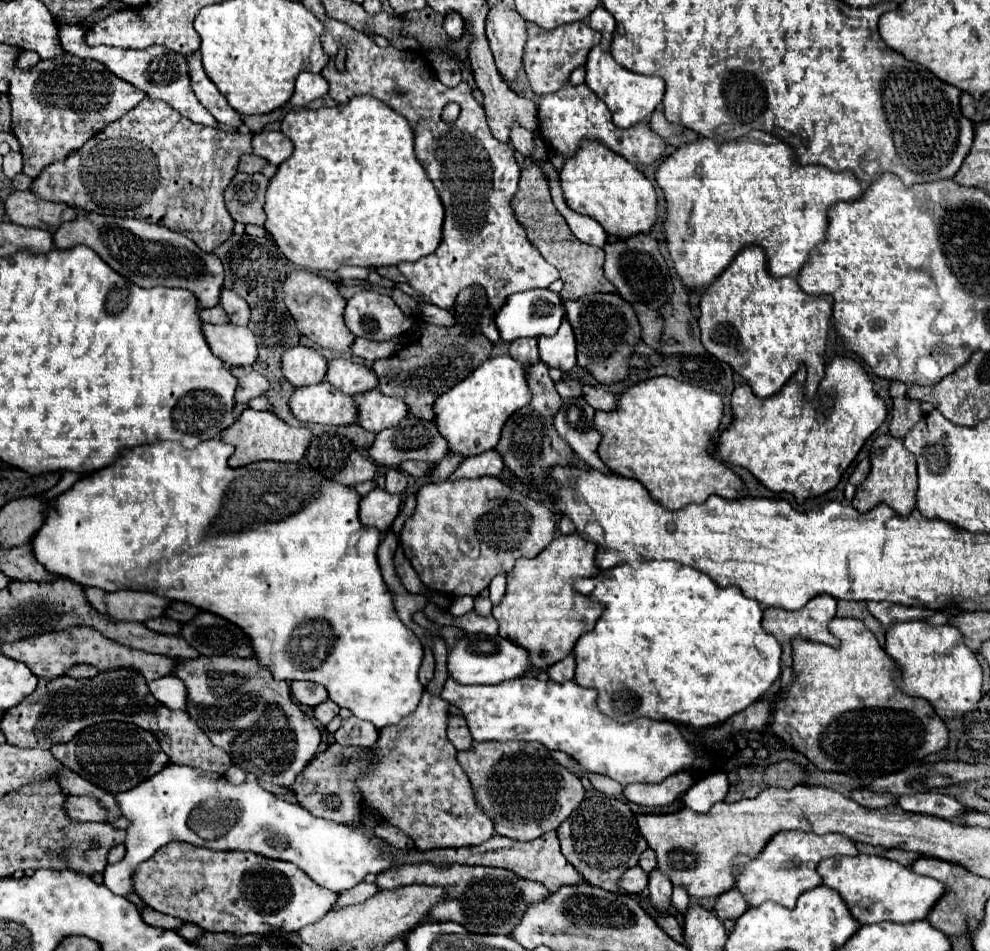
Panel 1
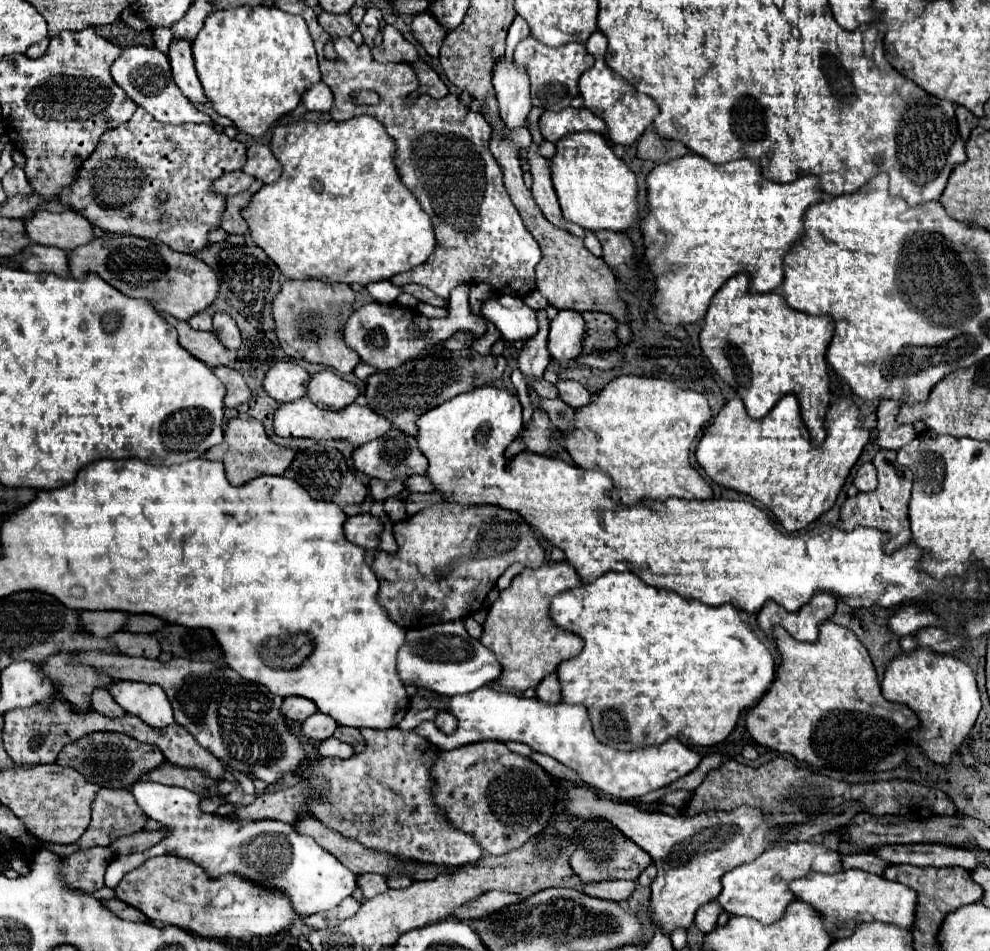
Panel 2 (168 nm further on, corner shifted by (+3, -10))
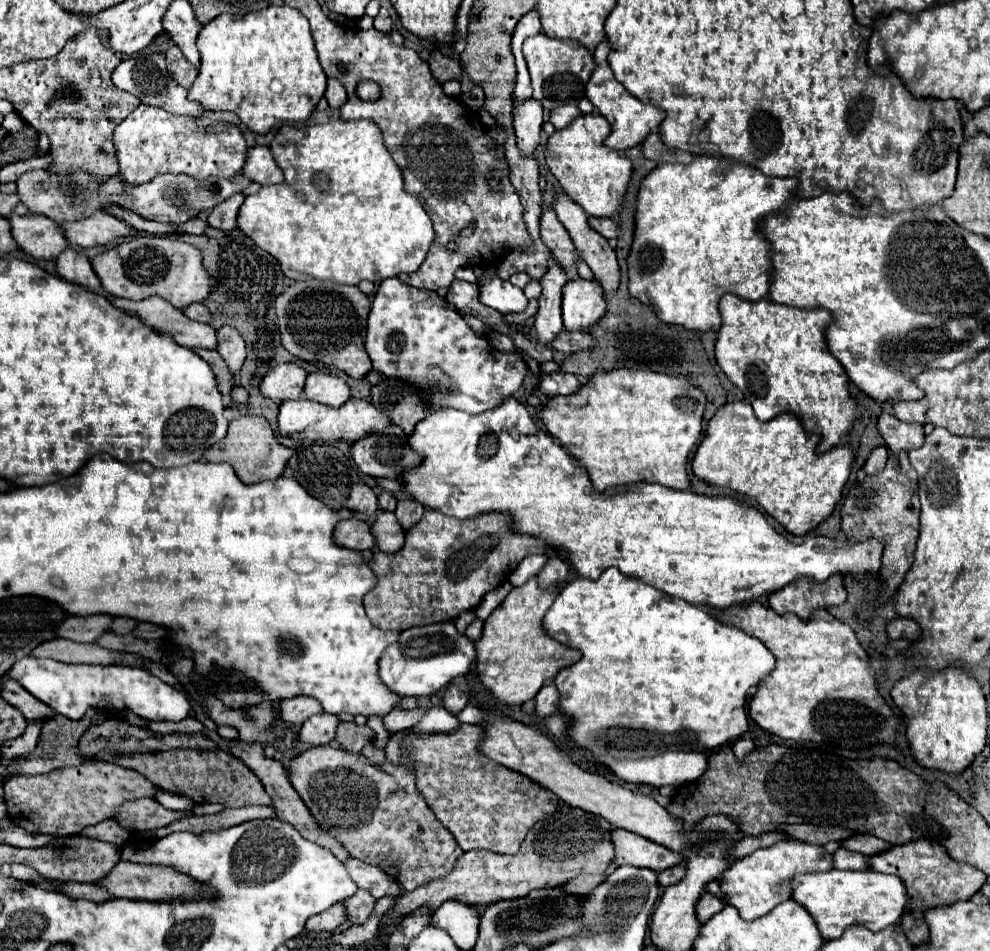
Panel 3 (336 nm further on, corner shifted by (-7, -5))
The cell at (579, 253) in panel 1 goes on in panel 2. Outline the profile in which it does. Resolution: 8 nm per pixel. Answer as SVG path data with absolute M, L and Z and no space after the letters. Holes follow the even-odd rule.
M504 128L504 136L500 136L498 132L492 134L490 150L492 150L494 158L498 160L498 164L502 166L504 184L506 184L512 204L518 208L518 212L524 220L524 226L528 228L528 232L534 236L534 240L542 248L542 260L536 268L536 282L538 282L536 292L540 292L548 300L548 304L558 310L570 308L570 310L578 310L578 312L586 312L586 310L606 312L606 314L614 316L618 322L628 324L626 304L616 294L616 278L614 278L612 270L606 266L606 262L602 258L594 256L592 252L588 252L582 238L572 236L572 234L556 228L554 224L550 224L544 218L544 214L540 212L540 208L536 206L532 192L526 188L526 184L522 180L522 166L520 166L520 152L528 144L532 144L532 136L526 128L516 130L514 134L510 134L510 130Z

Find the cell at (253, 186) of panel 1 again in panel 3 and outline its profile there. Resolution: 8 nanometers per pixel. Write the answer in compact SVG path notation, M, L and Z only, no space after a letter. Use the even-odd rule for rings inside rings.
M238 193L238 195L232 195L228 201L216 205L210 215L208 215L208 223L210 227L216 227L216 229L224 229L224 231L232 231L238 227L238 209L244 201L244 195Z

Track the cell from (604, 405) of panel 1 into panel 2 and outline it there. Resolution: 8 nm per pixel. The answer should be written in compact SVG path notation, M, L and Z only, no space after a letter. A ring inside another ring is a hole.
M558 380L556 388L558 388L558 398L564 400L568 406L574 406L574 408L582 408L592 398L590 392L574 380Z

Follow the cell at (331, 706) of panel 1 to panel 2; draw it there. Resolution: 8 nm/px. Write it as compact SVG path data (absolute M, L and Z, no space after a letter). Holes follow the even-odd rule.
M316 712L312 716L308 716L304 722L302 722L302 734L308 738L308 740L316 740L316 742L322 742L326 738L330 738L334 734L334 730L338 728L336 720L322 714L322 712Z

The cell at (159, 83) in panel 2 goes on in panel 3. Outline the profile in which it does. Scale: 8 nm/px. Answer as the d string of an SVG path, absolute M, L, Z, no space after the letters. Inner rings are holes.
M150 53L150 55L140 55L140 57L130 57L124 59L112 73L112 81L118 89L132 93L134 97L138 97L142 103L146 105L154 105L154 107L162 107L164 111L176 113L176 115L190 115L190 117L198 117L198 115L208 115L210 111L206 111L204 107L188 101L188 91L178 85L168 67L166 67L166 55L164 53Z

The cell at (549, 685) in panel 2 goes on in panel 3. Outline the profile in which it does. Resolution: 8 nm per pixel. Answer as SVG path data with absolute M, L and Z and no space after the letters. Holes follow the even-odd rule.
M554 683L544 685L536 695L536 715L548 717L558 711L558 689Z

